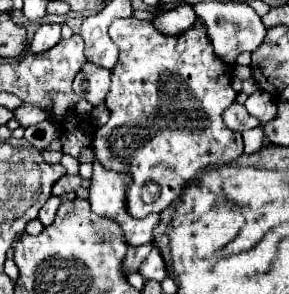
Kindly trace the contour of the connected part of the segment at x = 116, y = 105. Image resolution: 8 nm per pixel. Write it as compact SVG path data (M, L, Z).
M130 16L112 22L108 34L120 48L120 60L112 70L112 86L104 100L110 110L110 120L106 126L96 128L92 148L96 160L106 170L120 174L126 172L132 176L132 184L126 194L128 214L132 214L132 218L144 218L166 210L176 198L180 198L186 184L192 182L204 168L234 162L240 154L244 154L242 134L232 132L222 122L222 112L234 102L236 96L232 88L234 74L232 66L216 58L204 24L194 26L180 36L166 36L148 20L136 20Z

